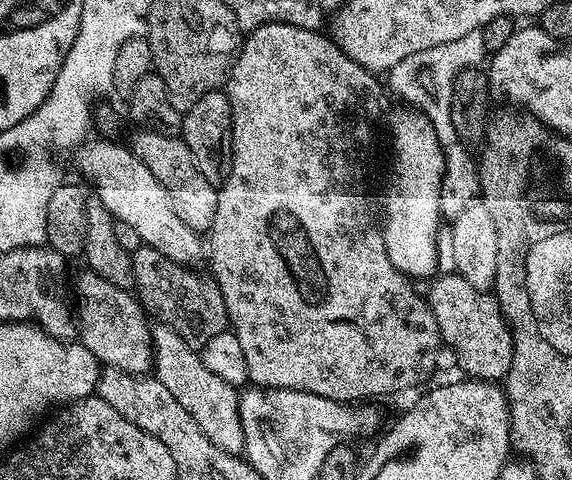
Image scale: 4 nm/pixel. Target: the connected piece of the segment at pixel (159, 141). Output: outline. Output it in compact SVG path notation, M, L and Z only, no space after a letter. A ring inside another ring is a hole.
M143 127L133 131L137 132L130 134L127 147L133 151L135 158L139 158L139 162L143 162L143 166L147 166L147 170L151 170L151 174L155 174L155 178L159 178L163 190L167 190L175 206L175 214L179 214L179 218L183 218L191 230L199 234L208 233L209 227L215 222L215 210L219 207L218 185L207 182L207 178L199 174L199 166L195 166L195 158L180 136L159 134Z

